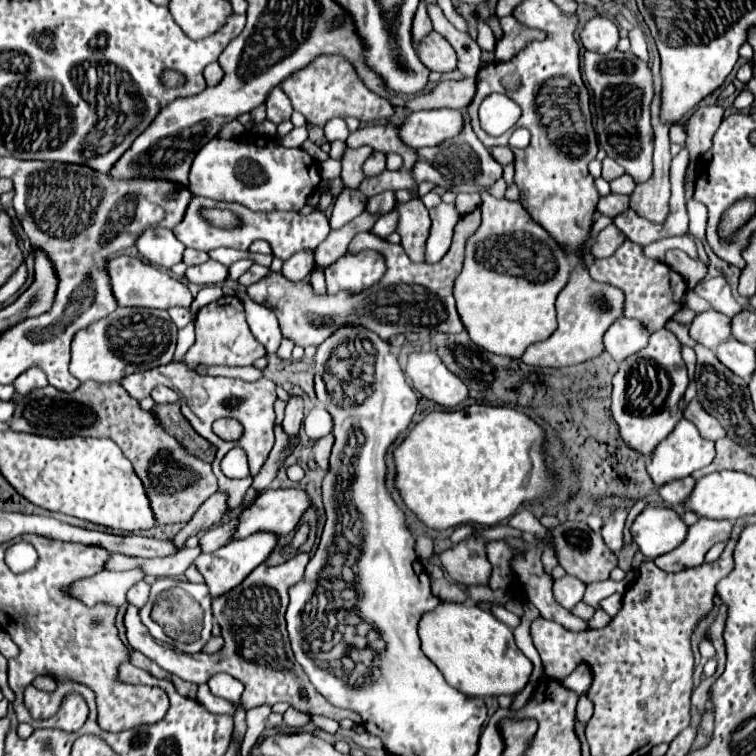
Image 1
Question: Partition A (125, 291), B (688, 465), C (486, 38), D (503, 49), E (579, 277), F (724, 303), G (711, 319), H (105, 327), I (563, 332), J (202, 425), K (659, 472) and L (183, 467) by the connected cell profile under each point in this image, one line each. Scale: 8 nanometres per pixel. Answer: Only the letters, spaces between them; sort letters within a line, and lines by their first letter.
A
B K
C
D
E I
F
G
H
J
L

